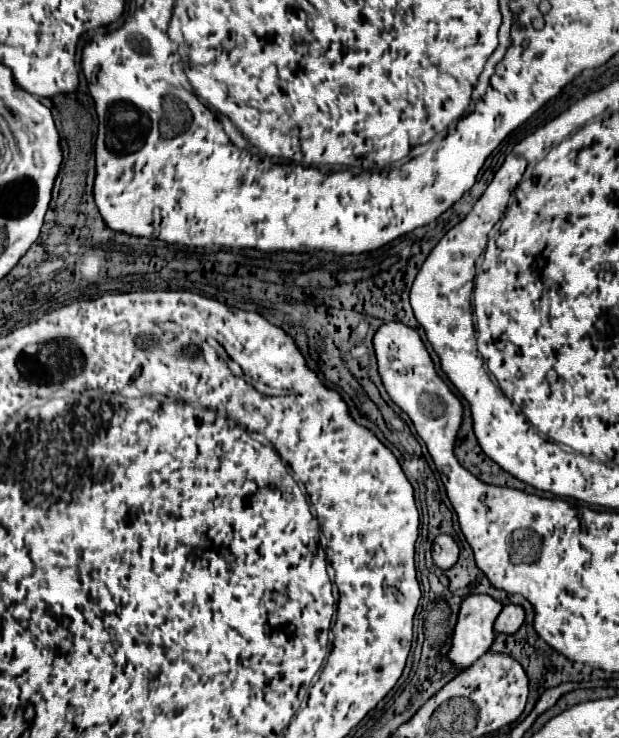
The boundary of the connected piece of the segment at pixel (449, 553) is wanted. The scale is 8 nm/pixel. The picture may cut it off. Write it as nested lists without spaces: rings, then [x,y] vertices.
[[[438,535],[432,543],[432,559],[440,569],[450,569],[458,561],[458,545],[450,535]]]

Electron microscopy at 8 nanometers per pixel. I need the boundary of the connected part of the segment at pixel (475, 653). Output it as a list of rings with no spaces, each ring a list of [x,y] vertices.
[[[470,595],[462,601],[448,657],[456,667],[470,667],[494,643],[494,623],[502,605],[490,595]]]

